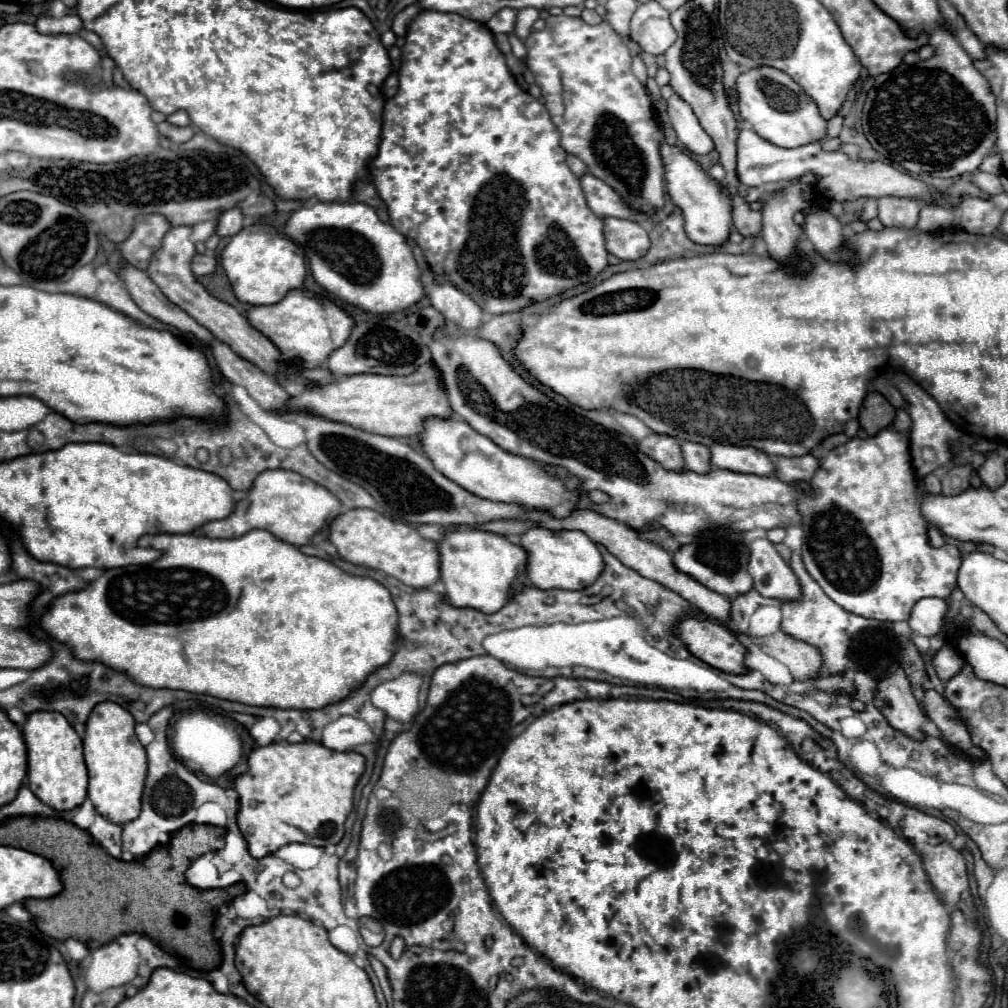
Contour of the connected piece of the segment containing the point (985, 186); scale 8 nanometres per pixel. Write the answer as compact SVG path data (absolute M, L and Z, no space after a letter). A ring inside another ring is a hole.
M975 171L969 175L969 181L973 185L977 185L981 191L989 193L989 195L997 195L997 193L1003 193L1003 187L999 183L999 177L997 175L991 175L991 173L983 173L983 171Z

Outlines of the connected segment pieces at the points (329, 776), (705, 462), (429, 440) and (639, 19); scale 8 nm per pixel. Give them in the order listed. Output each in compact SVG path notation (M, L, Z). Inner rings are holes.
M317 741L271 743L257 747L247 759L247 773L235 779L239 793L237 825L247 839L251 857L275 853L287 843L331 845L345 833L345 819L353 807L353 791L365 769L365 757L355 751L337 753Z
M683 441L681 443L681 451L683 451L683 461L685 467L689 471L695 473L707 473L711 469L709 463L709 449L701 443L691 443L691 441Z
M427 417L423 421L423 431L419 433L419 443L423 447L423 453L431 459L431 463L435 463L435 469L439 473L447 475L447 479L459 483L459 487L467 489L473 495L489 501L517 503L527 509L547 509L555 517L567 517L577 507L579 493L565 491L563 481L559 477L547 475L541 463L503 451L489 437L479 435L475 429L471 429L469 423Z
M649 1L639 5L631 19L631 39L645 53L661 55L675 43L677 35L671 27L669 13L657 1Z

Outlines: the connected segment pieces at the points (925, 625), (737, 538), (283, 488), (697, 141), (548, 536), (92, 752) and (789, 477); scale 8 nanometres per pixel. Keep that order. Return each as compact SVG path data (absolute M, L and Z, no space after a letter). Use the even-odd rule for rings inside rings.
M925 597L917 601L913 607L909 627L925 637L933 637L941 631L943 621L945 621L945 611L947 611L947 601L939 597Z
M711 527L697 533L687 545L681 545L679 551L673 553L673 565L677 571L689 575L707 589L725 597L735 597L753 589L753 579L747 573L749 557L751 551L747 551L747 545L743 545L743 533L735 533L729 527Z
M263 471L257 475L253 487L247 491L247 497L235 503L235 509L229 517L219 521L207 521L199 527L199 531L207 537L239 537L251 529L263 529L275 535L279 541L291 545L305 545L309 539L323 529L325 521L329 523L339 511L339 501L321 485L295 475L293 471Z
M673 95L667 101L667 113L669 113L671 123L675 127L679 143L687 151L691 151L693 155L709 155L715 149L715 143L703 131L703 127L699 125L697 117L691 111L691 107L683 99L679 99L677 95Z
M531 527L519 539L519 545L527 551L527 577L537 589L583 589L591 585L603 569L597 545L581 531L553 533L543 527Z
M99 703L85 723L83 753L89 771L89 799L97 813L111 823L123 825L133 821L141 809L141 793L147 777L145 747L135 735L135 719L117 703Z
M801 455L801 457L779 457L775 461L775 479L783 483L799 483L809 481L817 469L817 459L813 455Z

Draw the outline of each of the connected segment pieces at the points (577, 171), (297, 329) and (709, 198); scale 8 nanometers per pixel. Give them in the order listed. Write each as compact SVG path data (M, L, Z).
M575 155L567 157L567 165L569 165L569 169L573 171L575 177L583 177L587 173L587 165L579 157L575 157Z
M301 289L289 291L275 305L249 307L245 315L247 319L251 319L251 327L259 327L259 331L263 331L263 335L267 335L267 339L271 339L275 347L279 347L283 359L297 361L297 365L301 367L323 365L329 353L341 347L353 329L353 319L341 307L337 307L329 299L311 297Z
M663 143L661 157L665 165L665 181L667 191L673 199L673 203L683 211L685 225L687 225L687 237L693 243L699 245L723 245L729 239L729 223L731 223L731 197L727 191L723 191L707 173L701 171L701 167L681 149L681 147L669 147Z

